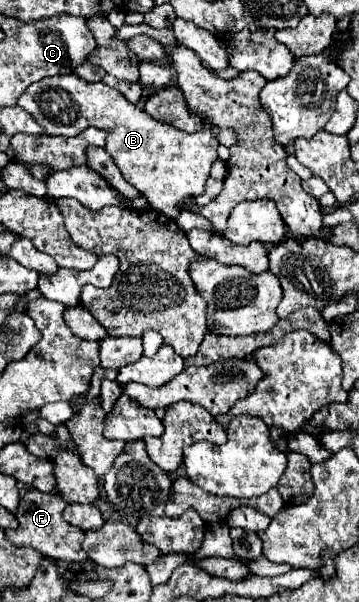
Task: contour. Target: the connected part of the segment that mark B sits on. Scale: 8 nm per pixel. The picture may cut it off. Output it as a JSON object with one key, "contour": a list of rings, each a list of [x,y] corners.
{"contour":[[[74,74],[42,78],[18,98],[18,106],[44,126],[48,136],[76,136],[88,126],[106,130],[106,151],[114,158],[126,182],[136,186],[154,210],[166,216],[178,216],[180,204],[204,192],[210,168],[216,162],[218,140],[206,126],[198,132],[182,132],[174,126],[156,122],[136,104],[130,104],[116,88],[104,82],[90,84]]]}

